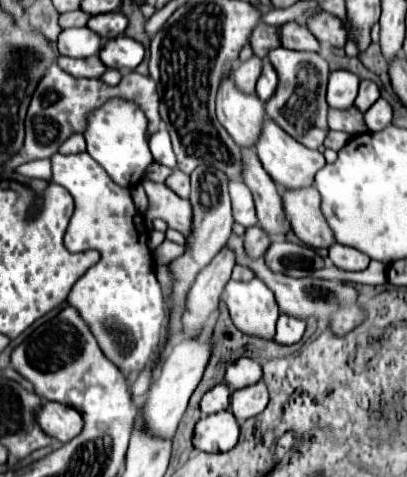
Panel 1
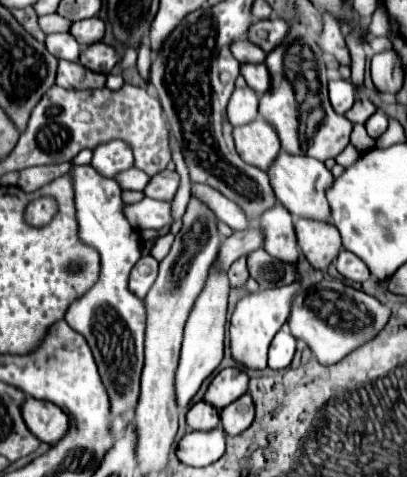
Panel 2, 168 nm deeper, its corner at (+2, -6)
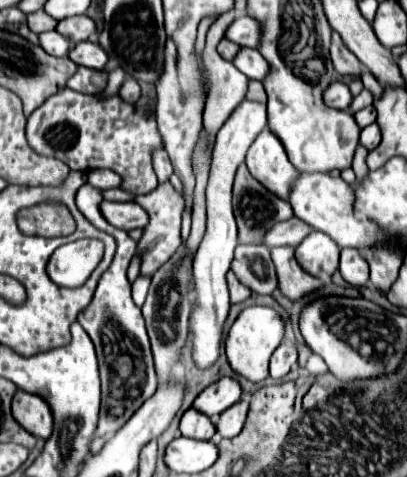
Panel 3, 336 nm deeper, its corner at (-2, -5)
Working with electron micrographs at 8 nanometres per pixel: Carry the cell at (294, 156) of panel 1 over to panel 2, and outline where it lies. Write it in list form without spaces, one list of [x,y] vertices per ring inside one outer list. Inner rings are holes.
[[[280,153],[276,161],[272,163],[270,171],[270,183],[274,187],[274,193],[278,201],[294,215],[300,219],[312,219],[312,221],[330,221],[330,205],[326,199],[326,187],[332,187],[334,175],[326,169],[324,163],[312,157],[302,157],[302,155],[288,155]]]

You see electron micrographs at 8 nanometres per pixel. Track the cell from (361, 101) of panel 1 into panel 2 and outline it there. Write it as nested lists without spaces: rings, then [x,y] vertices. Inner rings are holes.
[[[356,101],[352,105],[352,109],[346,113],[346,117],[352,121],[352,123],[366,123],[372,115],[376,113],[376,105],[372,101]]]

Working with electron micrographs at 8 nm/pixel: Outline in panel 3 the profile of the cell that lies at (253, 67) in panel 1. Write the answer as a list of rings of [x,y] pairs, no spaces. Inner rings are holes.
[[[242,100],[216,136],[214,158],[212,158],[212,168],[210,168],[210,178],[208,178],[208,188],[206,188],[208,226],[206,226],[204,240],[200,242],[200,248],[194,258],[196,300],[194,300],[190,324],[192,324],[192,360],[198,370],[208,370],[220,358],[222,330],[224,330],[224,322],[230,310],[230,292],[228,292],[226,272],[230,270],[234,250],[238,246],[238,228],[236,228],[236,220],[232,214],[232,182],[234,182],[236,168],[244,162],[250,142],[254,142],[256,136],[264,128],[266,128],[266,104]]]

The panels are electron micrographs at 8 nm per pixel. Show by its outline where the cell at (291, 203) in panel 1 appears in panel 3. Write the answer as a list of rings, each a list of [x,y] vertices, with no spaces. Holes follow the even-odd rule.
[[[312,230],[296,248],[296,260],[308,274],[328,280],[338,268],[340,248],[324,232]]]

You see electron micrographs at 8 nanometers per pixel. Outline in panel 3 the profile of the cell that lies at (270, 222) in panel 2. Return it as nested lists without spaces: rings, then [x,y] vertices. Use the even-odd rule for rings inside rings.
[[[278,246],[272,248],[272,260],[276,264],[276,272],[278,272],[278,288],[290,298],[290,300],[298,300],[304,294],[316,290],[322,286],[322,280],[310,276],[308,272],[304,272],[304,268],[298,264],[296,254],[294,254],[294,246]]]

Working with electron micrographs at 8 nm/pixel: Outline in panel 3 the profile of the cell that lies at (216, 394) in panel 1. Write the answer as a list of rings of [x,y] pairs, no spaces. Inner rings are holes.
[[[188,408],[182,414],[182,418],[180,418],[180,432],[186,438],[211,440],[214,432],[216,432],[216,426],[214,426],[214,422],[206,414],[198,412],[196,408]]]

